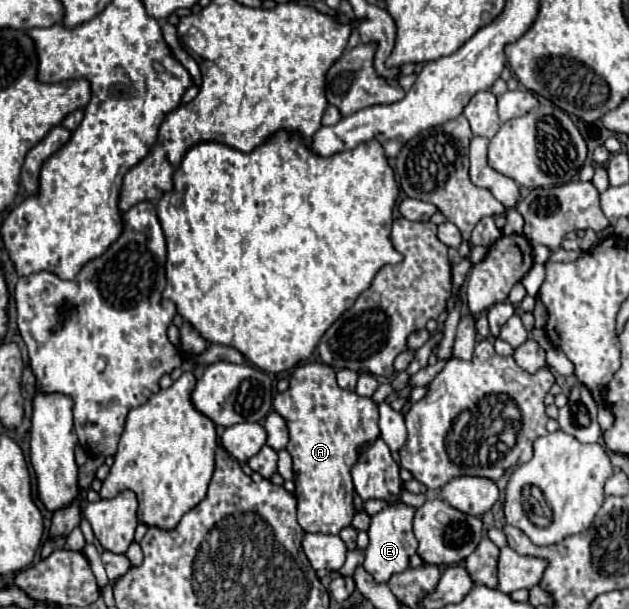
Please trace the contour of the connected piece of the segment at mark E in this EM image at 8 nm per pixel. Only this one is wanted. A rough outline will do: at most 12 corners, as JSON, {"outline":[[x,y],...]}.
{"outline":[[388,505],[372,517],[364,569],[376,583],[410,567],[418,545],[414,509]]}

